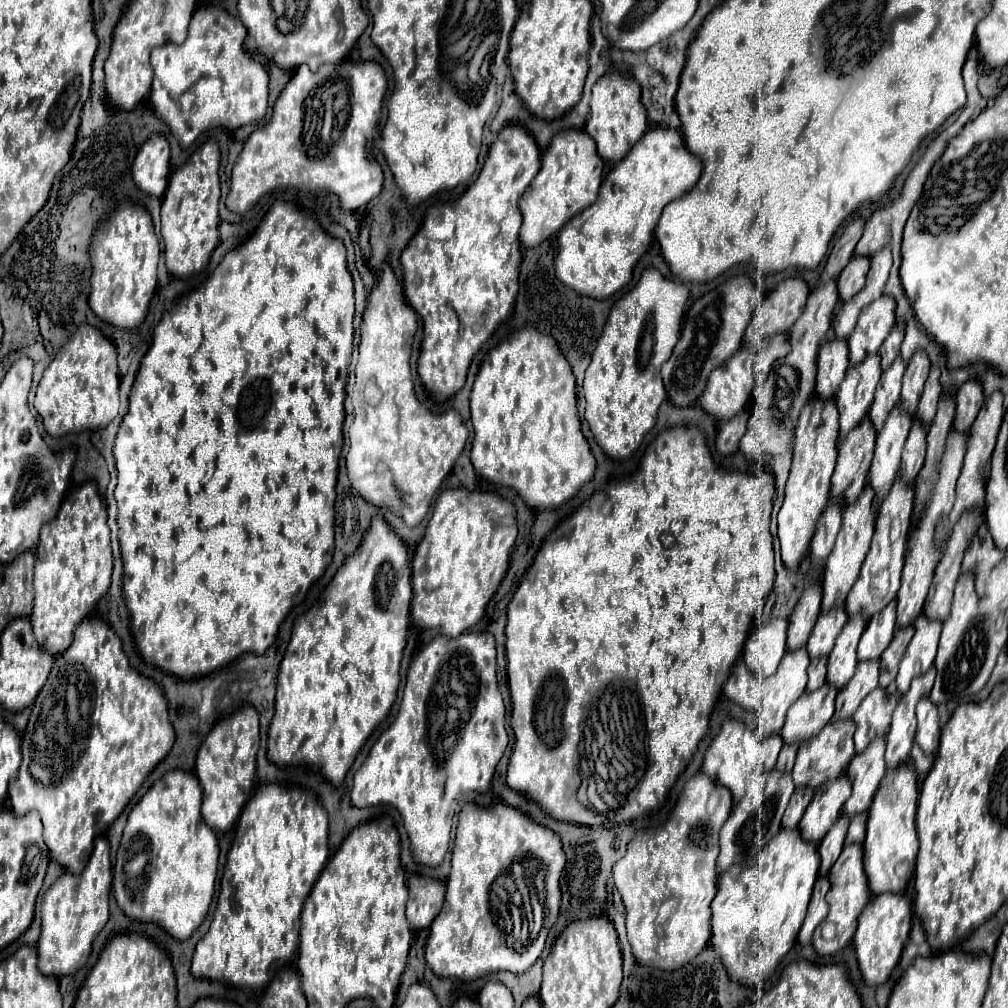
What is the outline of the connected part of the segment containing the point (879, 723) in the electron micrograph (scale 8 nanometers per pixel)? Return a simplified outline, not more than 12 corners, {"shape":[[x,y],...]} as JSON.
{"shape":[[880,687],[852,721],[856,753],[888,733],[896,703]]}

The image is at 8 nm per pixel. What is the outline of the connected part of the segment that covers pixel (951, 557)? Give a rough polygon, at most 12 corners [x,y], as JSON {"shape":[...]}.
{"shape":[[966,513],[936,567],[922,615],[946,621],[970,537],[984,521]]}

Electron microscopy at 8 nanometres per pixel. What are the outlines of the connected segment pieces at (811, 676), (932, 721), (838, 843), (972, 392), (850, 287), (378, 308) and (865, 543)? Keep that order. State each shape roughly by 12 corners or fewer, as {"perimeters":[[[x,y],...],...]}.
{"perimeters":[[[826,657],[812,659],[806,689],[826,683]],[[928,699],[916,707],[916,743],[932,755],[940,745],[938,707]],[[842,815],[818,845],[820,875],[844,847],[850,817]],[[966,381],[956,393],[954,429],[968,433],[984,403],[982,385]],[[854,257],[838,277],[840,301],[864,287],[868,257]],[[390,267],[364,311],[346,469],[408,527],[468,439],[414,395]],[[874,491],[844,509],[822,577],[822,611],[844,603],[870,549]]]}

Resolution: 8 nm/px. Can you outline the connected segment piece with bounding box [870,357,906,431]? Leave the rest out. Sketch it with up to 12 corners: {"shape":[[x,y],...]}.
{"shape":[[898,357],[882,373],[870,409],[876,431],[900,399],[906,363]]}

